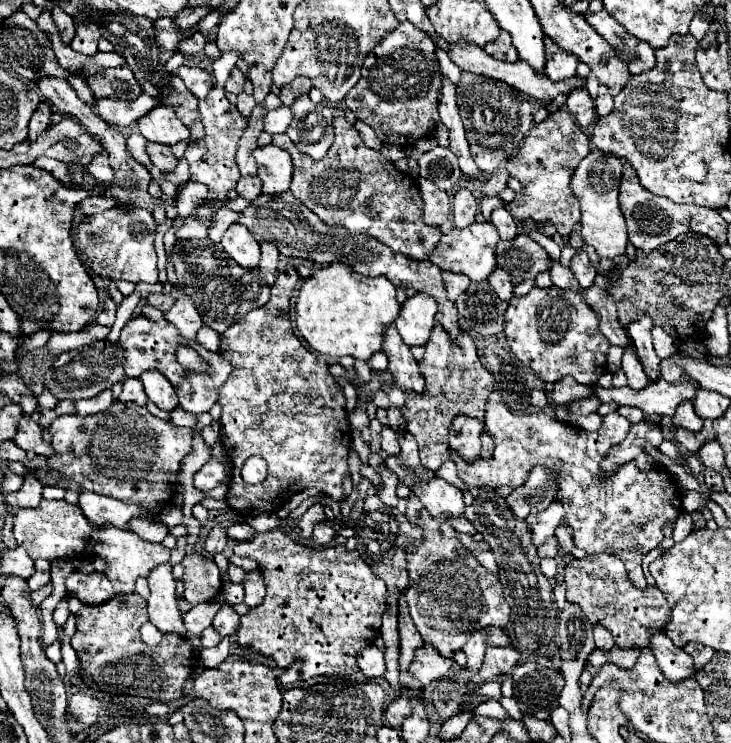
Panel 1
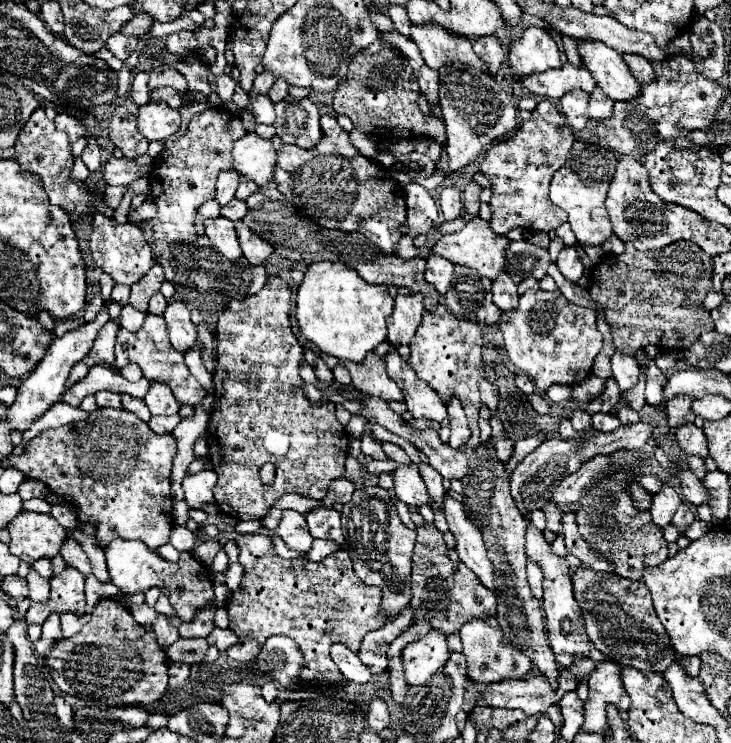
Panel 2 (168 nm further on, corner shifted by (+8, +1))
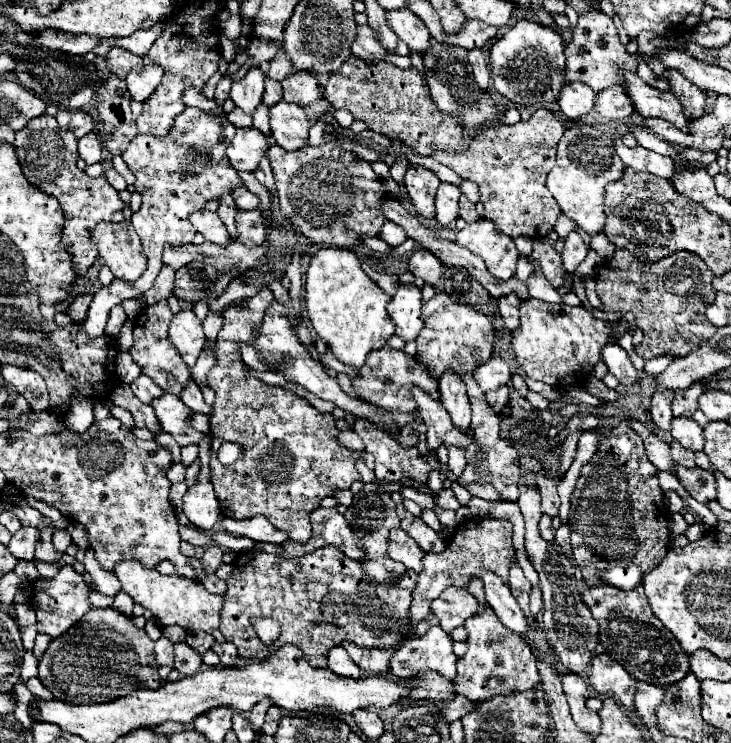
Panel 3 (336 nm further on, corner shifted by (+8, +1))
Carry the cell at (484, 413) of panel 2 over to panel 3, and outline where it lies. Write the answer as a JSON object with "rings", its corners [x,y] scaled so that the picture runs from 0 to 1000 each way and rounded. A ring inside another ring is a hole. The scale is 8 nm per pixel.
{"rings":[[[687,520],[687,522],[676,525],[676,528],[668,528],[668,530],[665,530],[665,538],[668,538],[670,549],[673,549],[679,557],[684,557],[684,552],[687,552],[687,549],[692,546],[692,541],[695,541],[695,520]]]}

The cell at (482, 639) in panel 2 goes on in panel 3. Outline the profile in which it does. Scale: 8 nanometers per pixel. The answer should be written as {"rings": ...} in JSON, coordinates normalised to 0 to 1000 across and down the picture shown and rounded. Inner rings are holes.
{"rings":[[[665,816],[659,824],[643,829],[635,837],[635,845],[640,848],[640,878],[627,888],[627,910],[621,913],[621,929],[624,934],[632,934],[643,942],[659,945],[681,934],[695,931],[717,931],[731,926],[739,918],[733,888],[728,883],[728,875],[706,851],[698,851],[679,829],[679,824]]]}

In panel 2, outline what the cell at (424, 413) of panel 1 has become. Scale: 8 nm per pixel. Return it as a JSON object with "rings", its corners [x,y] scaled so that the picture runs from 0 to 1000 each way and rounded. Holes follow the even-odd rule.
{"rings":[[[599,409],[591,420],[583,417],[577,425],[577,436],[569,447],[569,452],[561,460],[561,495],[583,511],[607,541],[613,541],[618,533],[627,533],[637,560],[643,565],[646,576],[646,595],[654,600],[654,552],[657,552],[657,528],[654,528],[654,514],[662,509],[662,487],[659,487],[659,444],[646,433],[635,428],[624,428],[618,420],[613,420],[610,409]]]}

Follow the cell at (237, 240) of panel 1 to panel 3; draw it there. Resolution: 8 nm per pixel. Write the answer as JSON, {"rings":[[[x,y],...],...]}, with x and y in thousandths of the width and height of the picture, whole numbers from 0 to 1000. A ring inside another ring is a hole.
{"rings":[[[271,283],[260,291],[265,307],[285,323],[301,331],[312,331],[317,326],[317,320],[312,318],[309,304],[304,301],[304,296],[295,291],[295,285],[285,285],[285,283]]]}

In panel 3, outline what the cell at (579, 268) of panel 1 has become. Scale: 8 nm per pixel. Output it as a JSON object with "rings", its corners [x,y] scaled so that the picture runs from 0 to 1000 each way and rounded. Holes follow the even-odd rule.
{"rings":[[[780,312],[777,320],[772,323],[772,336],[769,336],[769,358],[772,358],[772,363],[782,369],[791,361],[791,355],[802,347],[802,342],[804,342],[804,331],[793,320],[793,315]]]}

